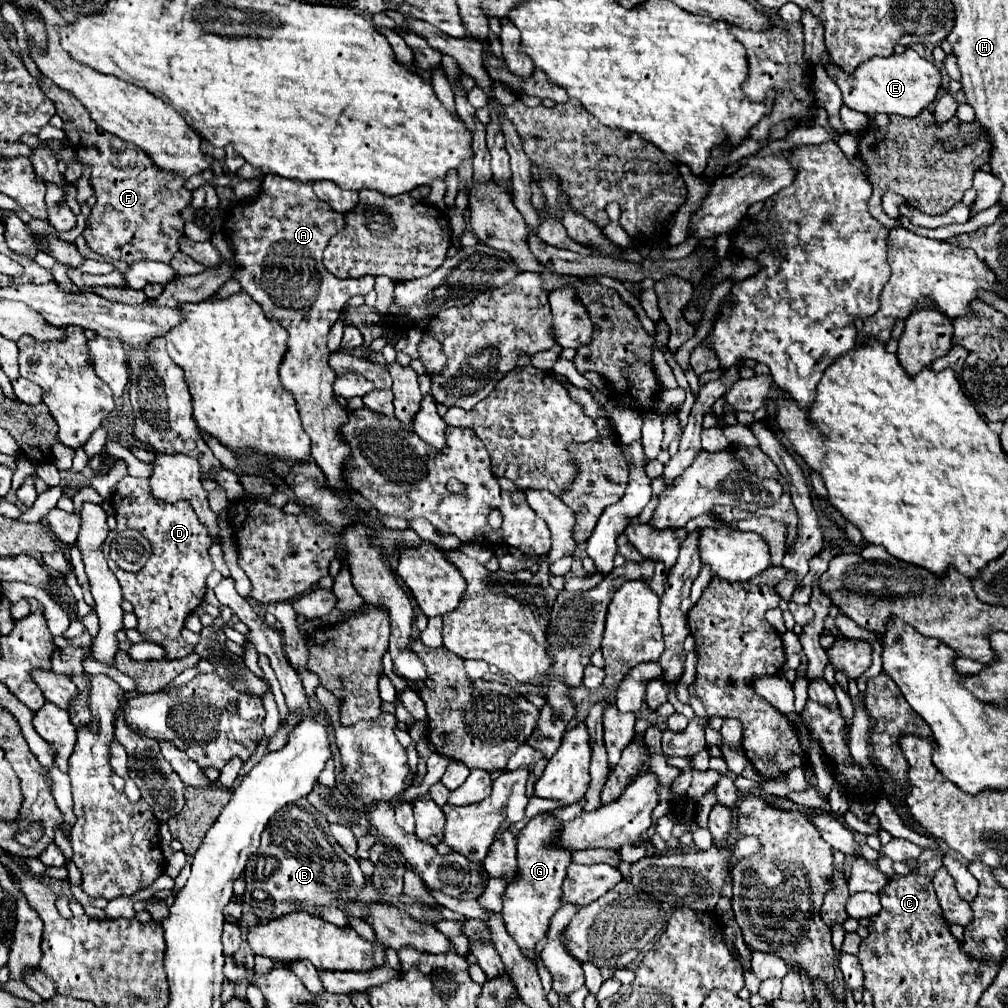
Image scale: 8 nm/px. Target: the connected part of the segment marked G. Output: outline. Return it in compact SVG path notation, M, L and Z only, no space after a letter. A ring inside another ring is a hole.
M541 812L521 828L517 836L517 874L515 880L507 884L503 896L501 916L505 920L507 932L511 932L513 940L535 960L535 944L547 934L553 914L561 908L561 884L567 876L567 868L571 864L571 852L561 848L559 832L563 822L555 818L551 812Z

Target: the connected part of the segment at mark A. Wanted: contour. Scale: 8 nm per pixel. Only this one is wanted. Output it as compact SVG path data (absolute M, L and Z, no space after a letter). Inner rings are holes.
M267 174L263 178L261 192L255 200L251 202L241 202L233 208L229 214L225 228L231 236L233 244L233 258L235 258L235 268L233 268L233 278L241 284L241 288L263 308L265 316L277 324L281 324L287 334L289 334L289 350L287 356L283 358L283 364L279 368L281 384L285 390L289 390L297 402L297 410L303 422L303 430L311 436L311 452L315 464L323 470L325 480L331 490L337 492L337 496L351 498L353 490L349 488L345 470L349 468L351 462L351 448L341 436L341 426L349 420L347 410L337 402L335 392L333 392L333 382L337 374L329 368L327 364L327 332L329 328L337 322L341 308L345 302L355 296L355 294L369 294L375 286L375 276L363 276L363 278L335 278L327 268L323 268L323 248L327 246L327 240L343 230L345 216L341 212L335 212L327 202L319 200L313 192L311 182L299 182L299 180L287 180L283 176Z

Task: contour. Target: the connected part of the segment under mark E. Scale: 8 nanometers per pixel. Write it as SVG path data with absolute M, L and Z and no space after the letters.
M907 48L903 54L893 54L887 58L875 56L859 64L853 72L843 72L835 62L825 66L827 74L843 92L843 102L863 114L899 114L899 116L917 116L923 108L935 100L937 90L941 88L941 74L935 64L921 58L913 48Z

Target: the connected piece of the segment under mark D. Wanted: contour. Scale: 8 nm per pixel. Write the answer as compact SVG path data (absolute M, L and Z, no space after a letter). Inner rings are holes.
M125 476L117 484L111 502L115 506L117 530L139 530L149 540L153 554L137 574L125 572L113 562L108 566L111 566L121 584L123 598L133 604L133 612L139 620L139 632L145 636L145 640L163 644L163 648L167 648L167 660L183 658L193 650L193 646L185 644L181 638L181 628L185 618L203 602L205 578L213 570L207 554L207 548L213 544L213 540L197 520L191 504L159 504L157 500L151 500L143 480Z

